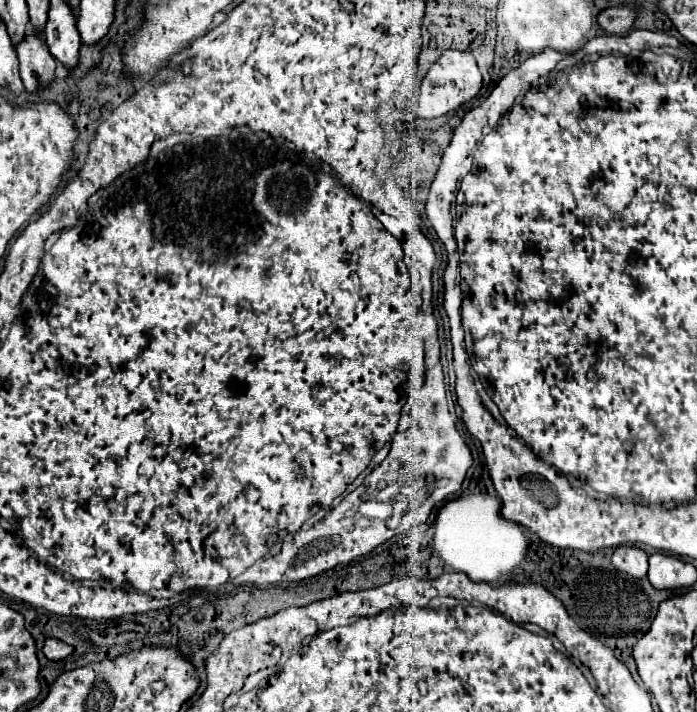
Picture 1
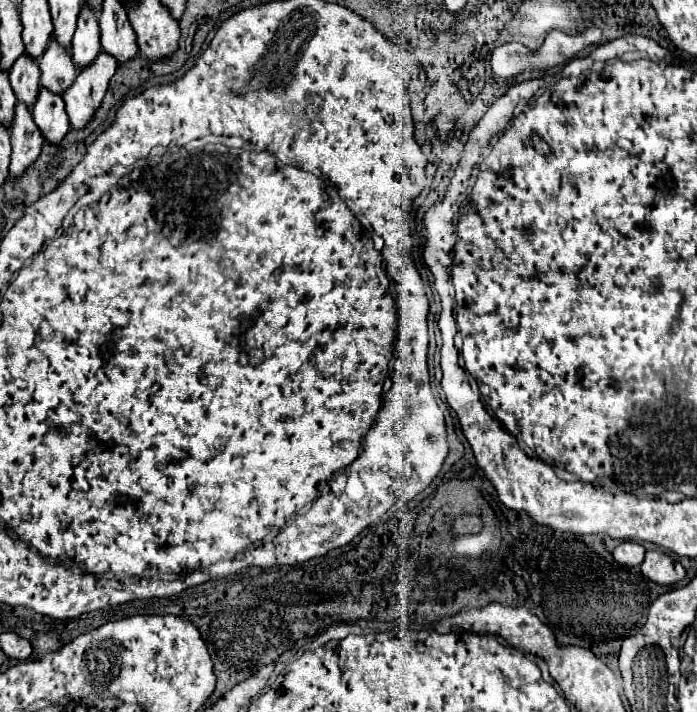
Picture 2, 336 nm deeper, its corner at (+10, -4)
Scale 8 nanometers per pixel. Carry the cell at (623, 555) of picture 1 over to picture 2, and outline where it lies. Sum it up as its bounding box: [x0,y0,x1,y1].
[614,541,646,567]

